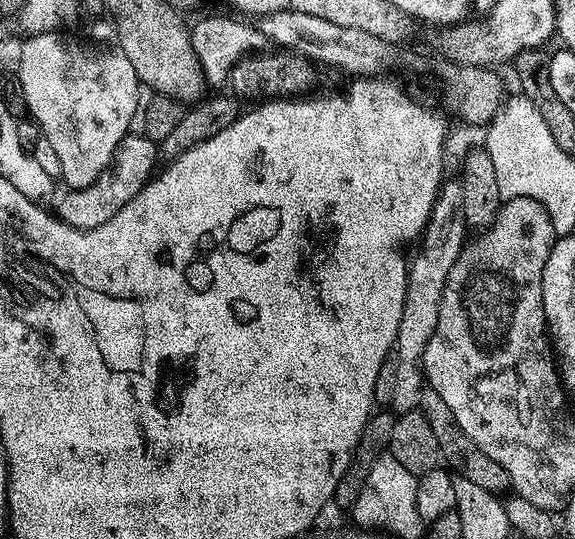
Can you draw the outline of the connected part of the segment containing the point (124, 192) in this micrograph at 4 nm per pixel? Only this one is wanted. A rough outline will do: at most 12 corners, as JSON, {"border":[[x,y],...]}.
{"border":[[130,132],[94,185],[55,206],[76,229],[119,215],[158,168],[159,145]]}

